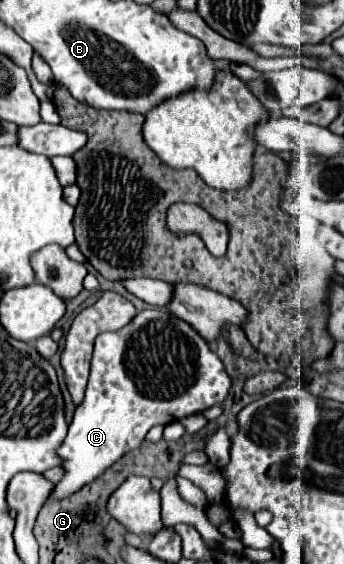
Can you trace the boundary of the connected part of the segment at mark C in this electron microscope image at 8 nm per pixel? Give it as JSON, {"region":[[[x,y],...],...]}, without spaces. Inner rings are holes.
{"region":[[[139,311],[123,329],[101,333],[95,339],[91,375],[85,397],[75,409],[69,433],[57,449],[65,459],[65,477],[51,497],[67,497],[99,477],[121,455],[141,445],[147,431],[223,403],[231,377],[207,341],[171,311]]]}

